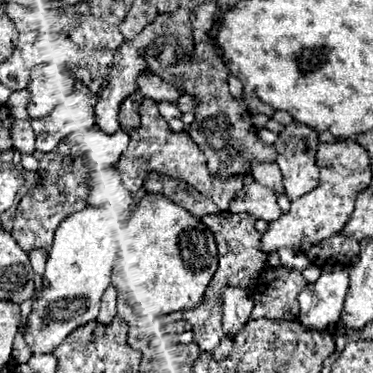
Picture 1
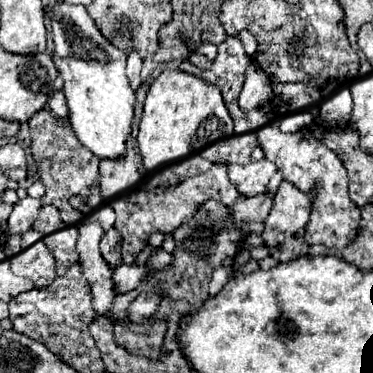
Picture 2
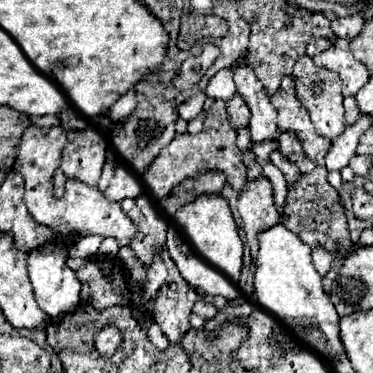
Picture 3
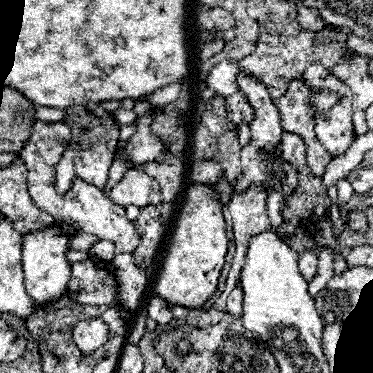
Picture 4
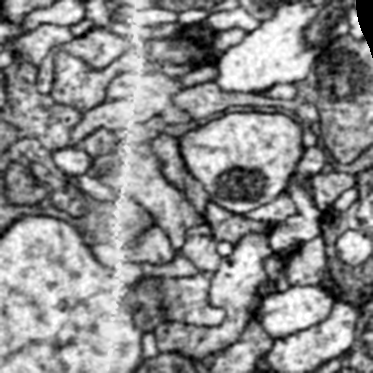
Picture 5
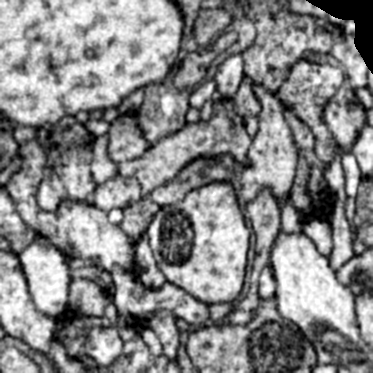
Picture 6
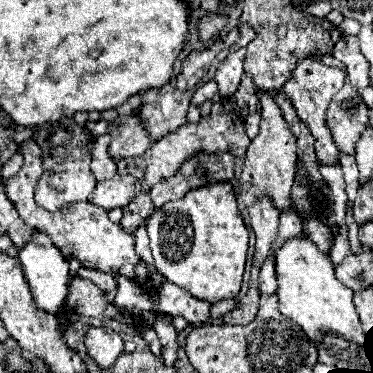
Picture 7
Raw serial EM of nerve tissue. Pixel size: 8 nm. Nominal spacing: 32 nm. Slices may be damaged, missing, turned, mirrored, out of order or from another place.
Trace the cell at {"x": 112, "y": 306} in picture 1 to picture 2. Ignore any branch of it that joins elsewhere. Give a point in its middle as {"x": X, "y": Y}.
{"x": 133, "y": 71}

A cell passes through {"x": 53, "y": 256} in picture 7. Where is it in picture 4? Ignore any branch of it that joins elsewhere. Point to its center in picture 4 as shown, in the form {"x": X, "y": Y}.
{"x": 46, "y": 271}

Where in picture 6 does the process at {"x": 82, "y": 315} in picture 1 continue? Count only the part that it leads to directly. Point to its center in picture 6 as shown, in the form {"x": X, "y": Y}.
{"x": 307, "y": 292}

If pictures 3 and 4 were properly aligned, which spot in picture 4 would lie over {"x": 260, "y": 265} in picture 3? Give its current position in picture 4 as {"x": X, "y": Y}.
{"x": 245, "y": 264}

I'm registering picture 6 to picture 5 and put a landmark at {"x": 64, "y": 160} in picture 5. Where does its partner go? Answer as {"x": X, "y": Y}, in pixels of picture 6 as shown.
{"x": 231, "y": 68}

